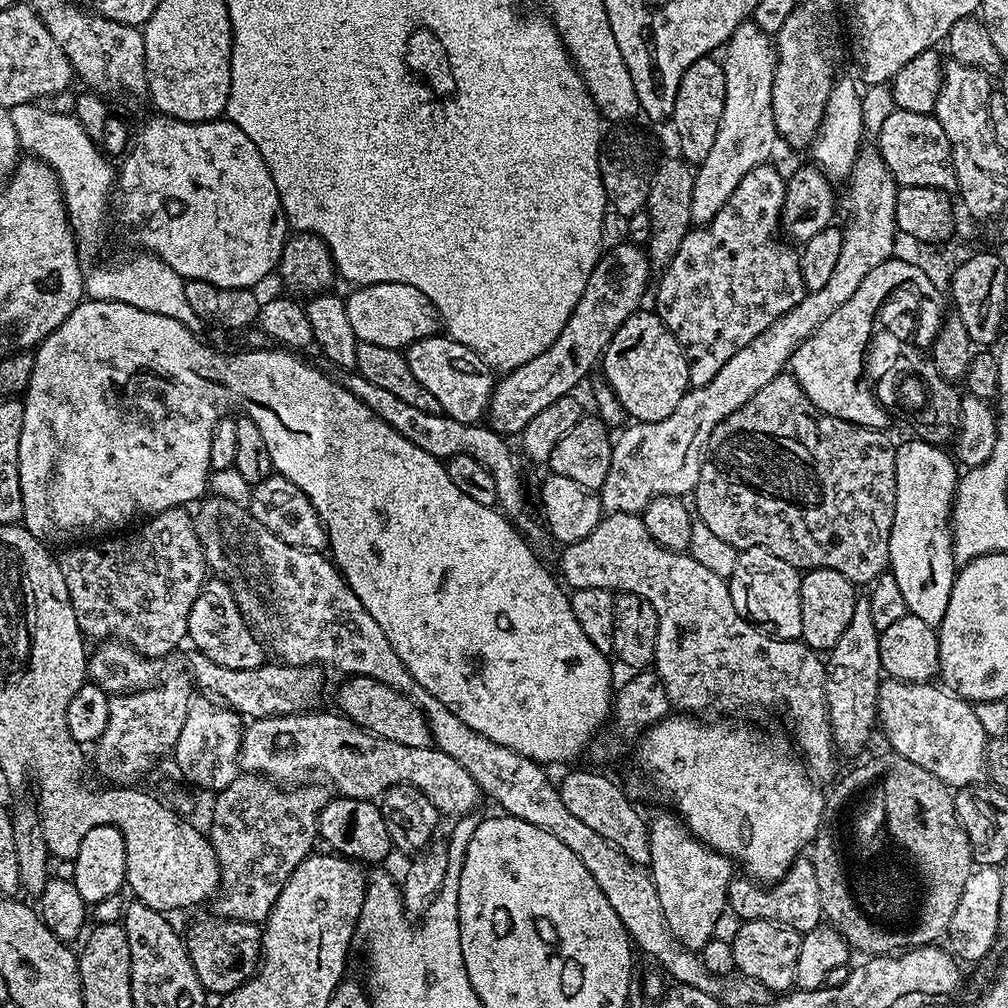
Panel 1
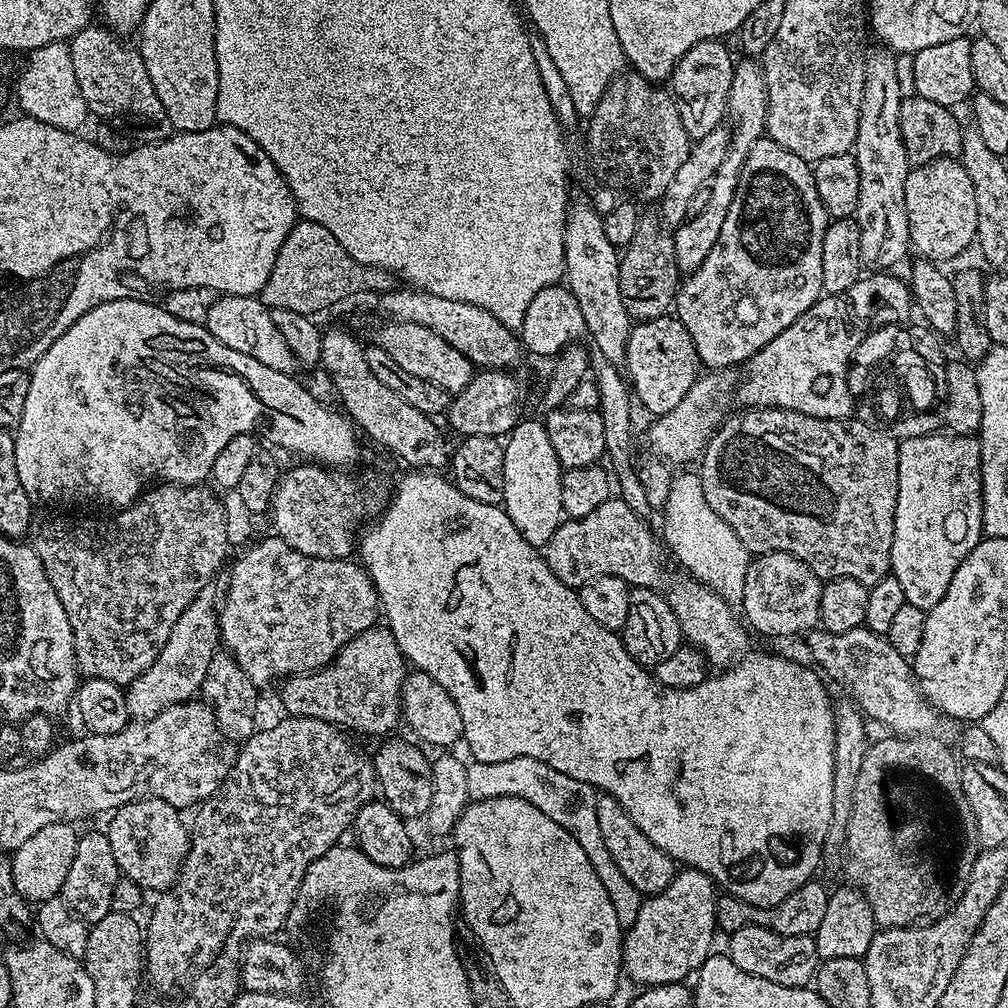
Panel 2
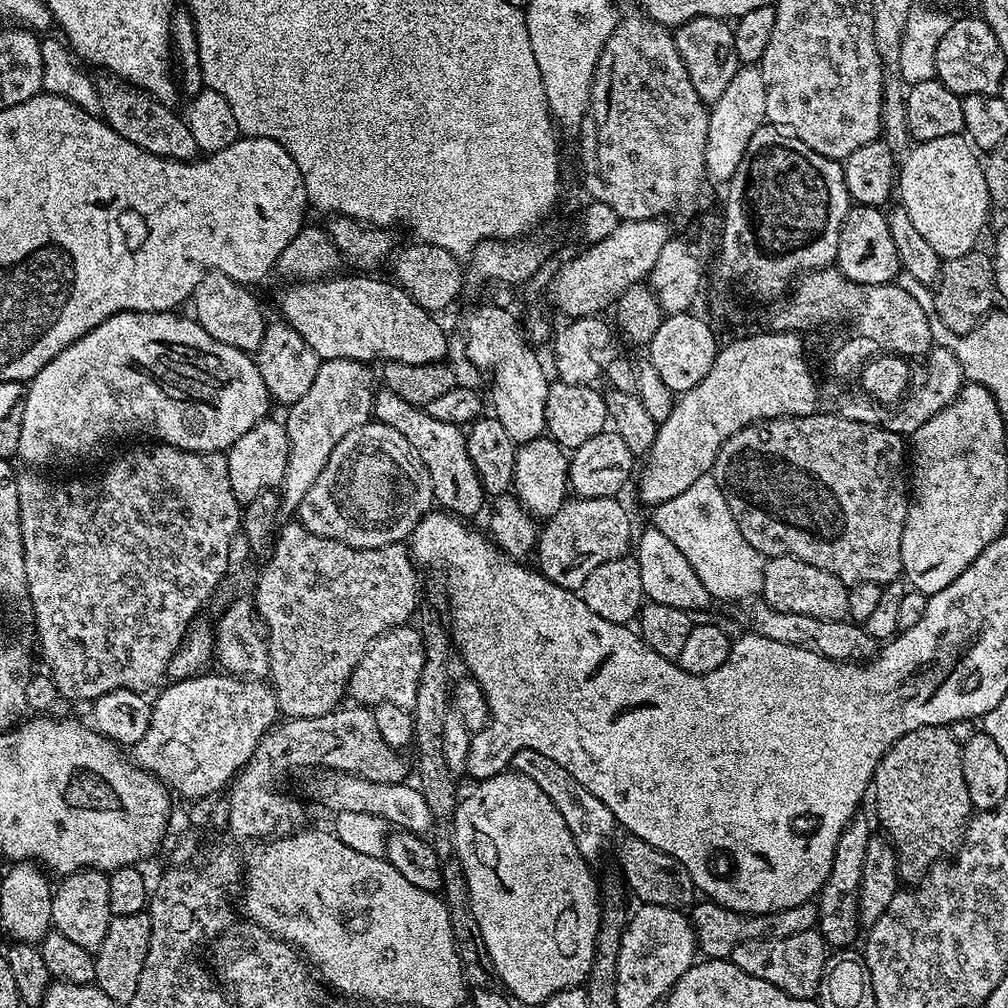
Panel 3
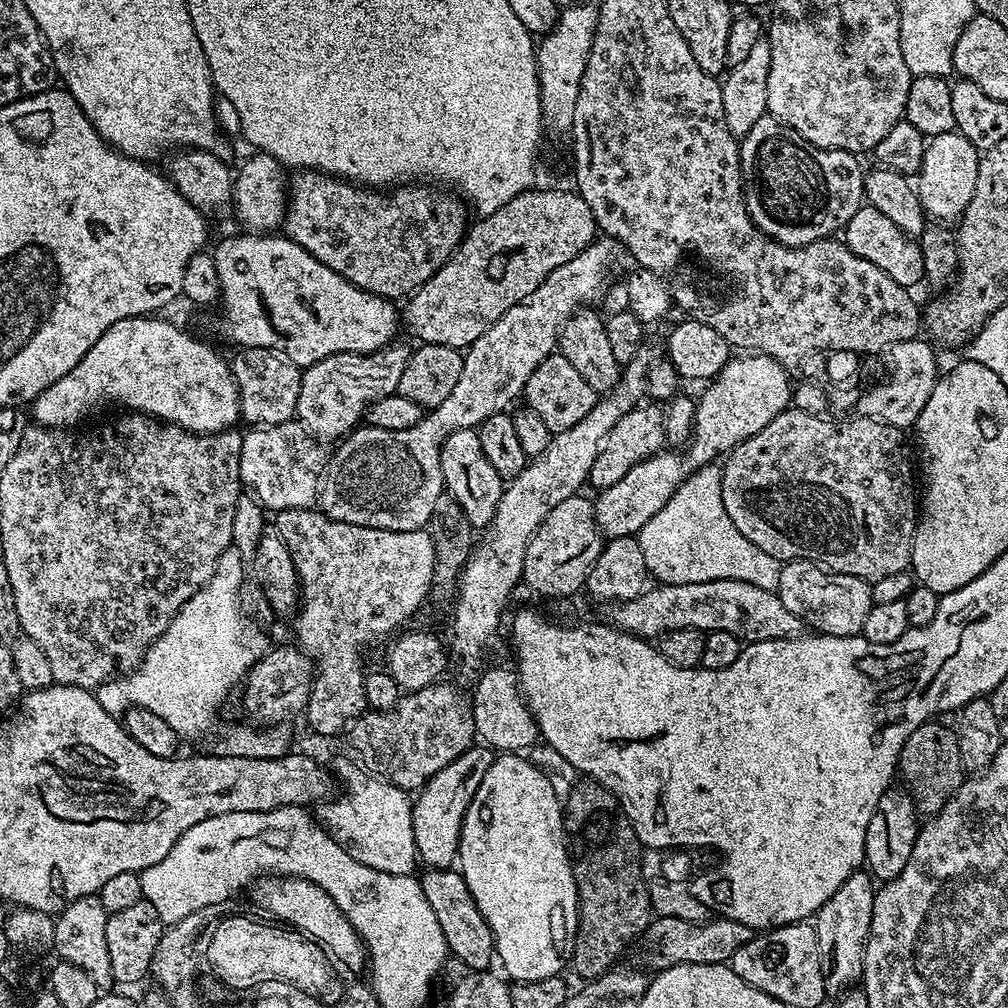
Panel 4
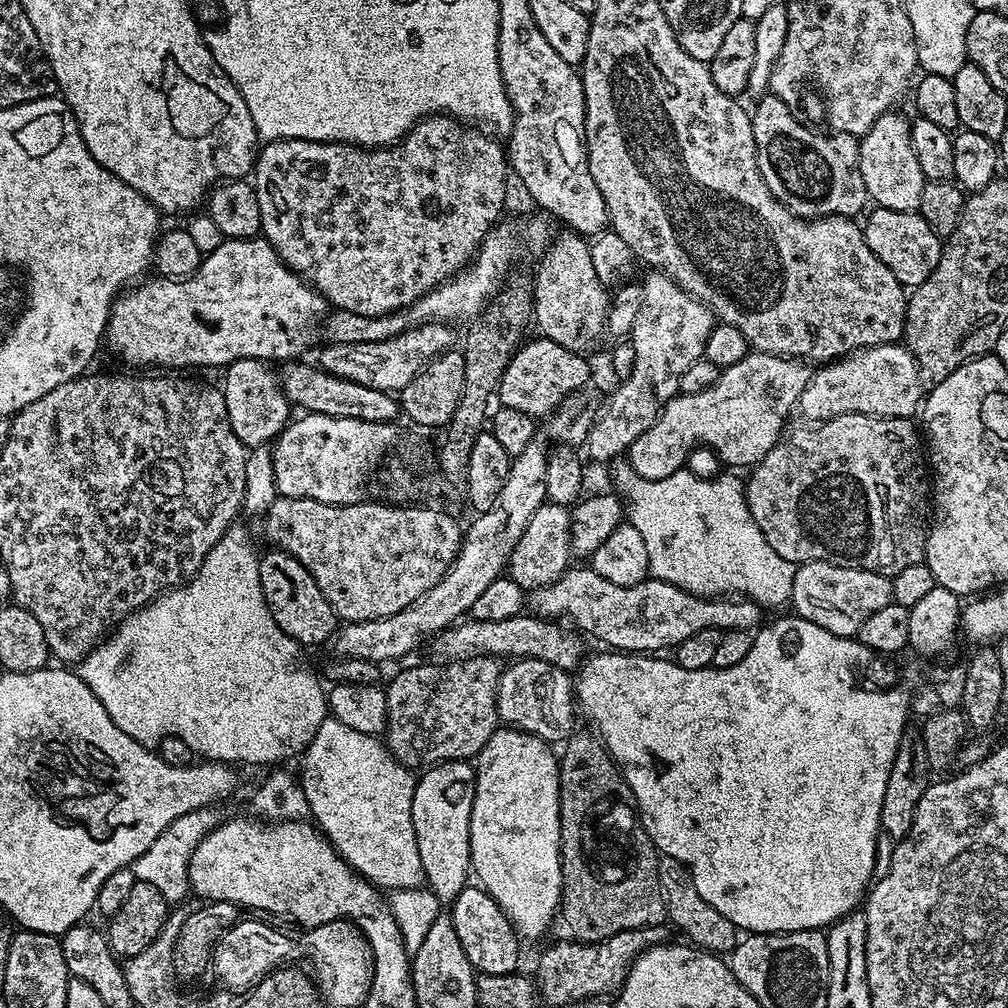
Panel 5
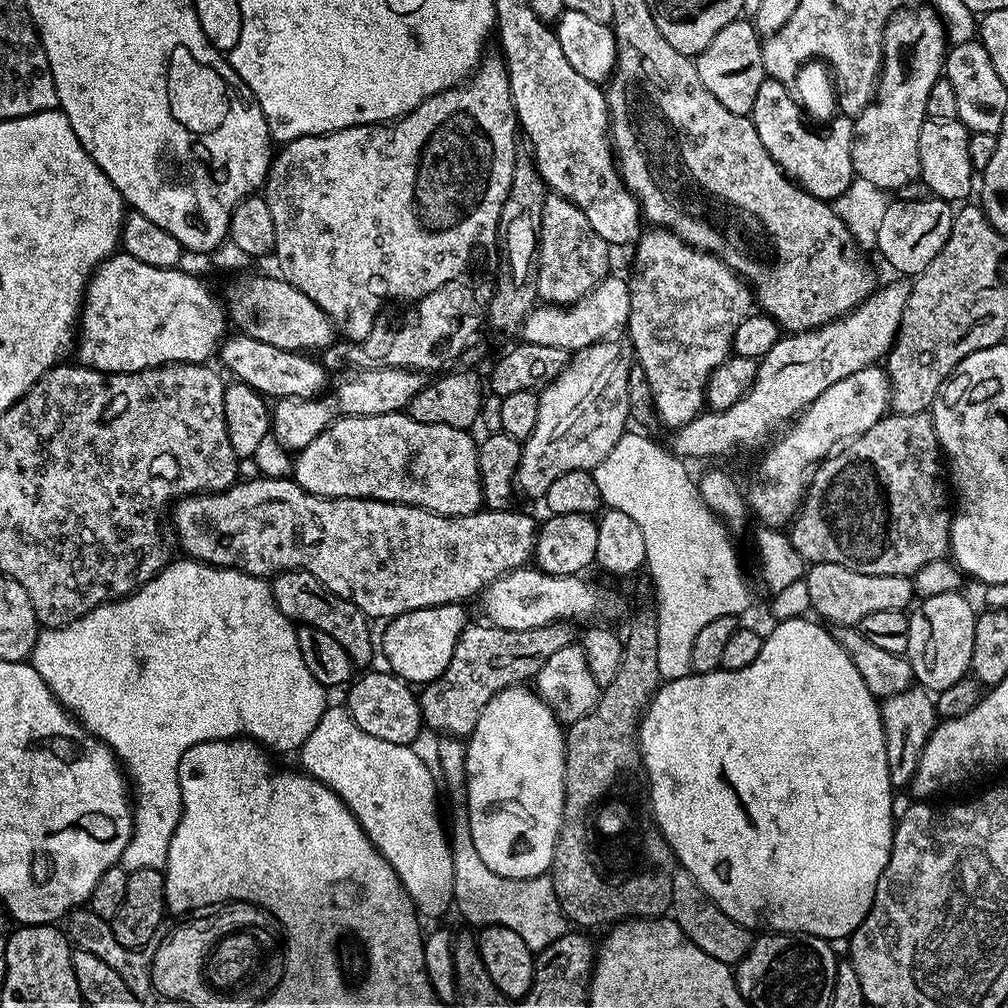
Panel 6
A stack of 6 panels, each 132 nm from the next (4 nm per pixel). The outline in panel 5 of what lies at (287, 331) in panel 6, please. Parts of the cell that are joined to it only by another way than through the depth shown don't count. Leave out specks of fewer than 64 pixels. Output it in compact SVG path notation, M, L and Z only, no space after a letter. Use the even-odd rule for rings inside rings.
M497 223L480 243L471 264L461 268L456 275L439 284L422 298L418 298L408 308L399 308L396 312L381 316L363 316L350 314L341 308L335 309L327 317L326 332L334 344L361 344L362 342L382 342L394 338L420 324L447 324L456 326L459 320L471 322L484 311L491 300L499 294L509 279L508 271L516 264L516 259L524 252L524 232L516 224Z

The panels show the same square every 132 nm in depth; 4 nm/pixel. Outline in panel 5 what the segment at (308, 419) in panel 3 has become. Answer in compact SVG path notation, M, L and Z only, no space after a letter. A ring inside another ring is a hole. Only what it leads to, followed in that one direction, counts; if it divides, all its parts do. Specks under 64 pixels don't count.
M420 324L417 328L406 330L394 338L386 338L382 342L362 342L361 344L334 344L328 348L321 347L319 367L334 376L341 376L346 380L362 382L366 386L381 388L383 392L399 393L401 388L414 378L417 369L412 368L412 359L427 362L433 356L441 356L449 351L452 344L453 329L447 324Z

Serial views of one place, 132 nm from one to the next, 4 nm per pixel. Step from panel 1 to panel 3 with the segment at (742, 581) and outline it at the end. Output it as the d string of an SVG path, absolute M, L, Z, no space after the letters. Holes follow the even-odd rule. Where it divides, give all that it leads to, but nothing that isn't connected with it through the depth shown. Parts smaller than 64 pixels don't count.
M773 556L764 565L762 599L786 614L810 614L810 618L842 620L848 615L849 585L834 574L793 556Z

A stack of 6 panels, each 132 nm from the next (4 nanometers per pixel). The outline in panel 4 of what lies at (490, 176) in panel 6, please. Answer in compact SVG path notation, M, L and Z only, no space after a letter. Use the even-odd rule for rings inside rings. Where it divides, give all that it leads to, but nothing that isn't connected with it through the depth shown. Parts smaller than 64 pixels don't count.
M300 170L293 176L296 177L293 180L291 177L287 185L288 209L284 212L283 235L298 242L302 250L314 254L318 262L330 266L330 270L342 274L342 278L354 286L393 302L399 301L399 296L411 296L452 257L470 224L464 213L465 205L455 195L439 196L428 188L420 188L428 186L408 182L387 192L330 176L327 172Z

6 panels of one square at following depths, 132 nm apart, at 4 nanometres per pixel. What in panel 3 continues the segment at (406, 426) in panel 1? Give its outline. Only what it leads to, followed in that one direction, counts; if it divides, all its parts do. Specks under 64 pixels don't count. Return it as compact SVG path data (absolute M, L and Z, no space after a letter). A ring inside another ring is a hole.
M207 272L191 295L198 309L196 323L202 326L202 330L206 330L206 334L210 334L210 338L249 354L255 353L264 337L266 319L252 292L255 291L251 287L238 283L226 274Z

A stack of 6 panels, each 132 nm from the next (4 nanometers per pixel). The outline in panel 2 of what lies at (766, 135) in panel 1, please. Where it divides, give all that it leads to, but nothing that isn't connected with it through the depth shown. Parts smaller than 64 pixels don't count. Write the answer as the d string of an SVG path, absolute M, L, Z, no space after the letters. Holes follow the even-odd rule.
M744 58L732 69L732 85L728 95L728 116L736 116L736 128L732 138L732 147L728 149L722 166L712 176L706 188L708 201L701 206L700 212L693 211L684 223L671 233L674 252L677 255L677 266L681 273L687 274L698 270L706 254L710 254L710 246L718 242L718 234L722 230L722 222L726 222L726 214L730 214L730 202L734 202L736 187L740 181L740 171L750 154L750 150L762 139L766 132L768 118L768 99L766 98L766 78L764 69L755 59Z

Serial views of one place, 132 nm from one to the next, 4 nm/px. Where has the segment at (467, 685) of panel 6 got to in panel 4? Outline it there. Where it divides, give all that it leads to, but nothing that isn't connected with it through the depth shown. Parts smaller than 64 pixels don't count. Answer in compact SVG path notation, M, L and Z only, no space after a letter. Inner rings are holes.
M437 682L417 692L401 695L399 702L389 712L369 710L352 721L350 725L352 748L375 775L402 789L419 790L430 778L434 778L434 774L438 774L438 770L442 770L442 766L454 762L454 758L458 758L466 749L473 747L477 734L472 721L471 703L465 697L464 700L460 697L460 692L454 685L444 683Z

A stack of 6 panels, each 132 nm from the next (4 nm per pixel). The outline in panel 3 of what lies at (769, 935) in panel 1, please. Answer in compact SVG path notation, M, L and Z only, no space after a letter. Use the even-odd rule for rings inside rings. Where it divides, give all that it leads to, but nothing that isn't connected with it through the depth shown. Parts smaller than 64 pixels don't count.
M816 930L790 934L790 938L767 936L765 940L751 940L734 946L730 959L738 970L746 970L746 974L754 974L754 978L762 978L762 982L770 982L770 986L778 986L778 990L794 998L816 1000L823 980L826 945L824 937Z

